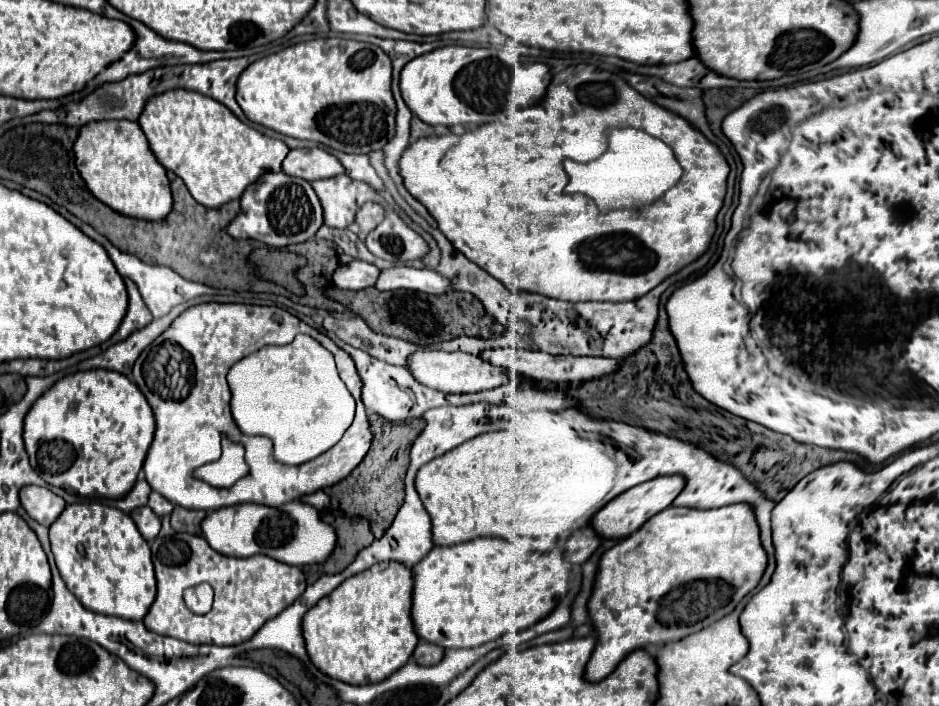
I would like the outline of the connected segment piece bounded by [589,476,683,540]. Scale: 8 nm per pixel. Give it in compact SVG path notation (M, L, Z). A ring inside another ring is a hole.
M661 476L661 478L653 478L649 482L637 484L629 490L625 490L623 494L615 496L609 504L605 504L591 520L591 528L595 528L597 536L601 538L609 538L609 540L621 540L631 536L633 532L637 532L641 528L643 522L647 522L651 516L655 516L657 512L661 512L663 508L671 506L671 502L675 500L675 496L683 490L683 478L681 476Z

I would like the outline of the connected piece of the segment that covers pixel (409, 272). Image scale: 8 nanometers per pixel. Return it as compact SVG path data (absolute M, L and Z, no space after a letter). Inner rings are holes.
M393 266L381 270L375 288L379 290L415 290L415 292L425 292L425 294L443 294L449 292L447 280L439 276L435 270L417 270L411 266Z

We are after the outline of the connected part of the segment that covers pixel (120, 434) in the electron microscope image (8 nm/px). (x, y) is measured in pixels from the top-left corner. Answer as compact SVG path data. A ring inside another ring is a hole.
M93 368L63 376L45 394L41 394L39 400L35 400L35 406L25 416L23 440L35 470L47 484L67 486L83 498L123 498L133 488L137 474L143 468L153 432L153 410L137 384L119 372Z

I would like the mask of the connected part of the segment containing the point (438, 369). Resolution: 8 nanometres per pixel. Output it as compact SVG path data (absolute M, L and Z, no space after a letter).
M417 350L407 360L409 372L419 380L421 384L451 392L451 394L463 394L463 392L481 392L495 386L501 386L509 382L509 372L503 368L495 368L487 364L485 360L479 360L479 356L467 354L467 352L443 352L443 350Z

